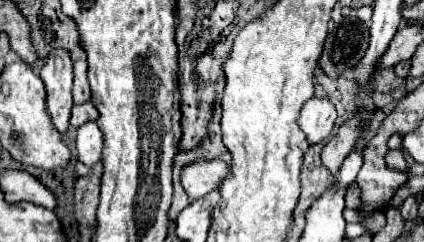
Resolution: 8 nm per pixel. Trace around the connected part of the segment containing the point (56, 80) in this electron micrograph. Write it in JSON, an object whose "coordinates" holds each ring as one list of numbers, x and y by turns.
{"coordinates":[[54,49,40,73,46,85,46,109,50,111,54,127,68,135,68,121,72,109,72,59,68,51]]}

